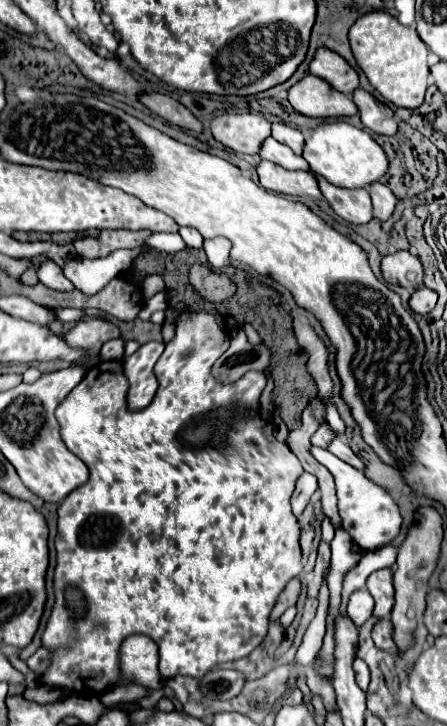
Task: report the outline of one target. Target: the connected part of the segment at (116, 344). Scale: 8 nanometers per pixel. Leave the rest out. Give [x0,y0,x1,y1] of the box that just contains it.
[104,339,124,361]

